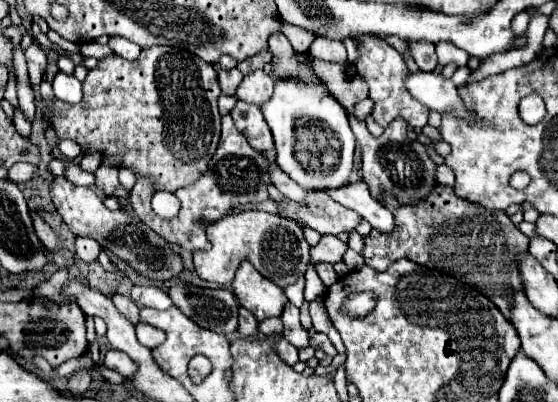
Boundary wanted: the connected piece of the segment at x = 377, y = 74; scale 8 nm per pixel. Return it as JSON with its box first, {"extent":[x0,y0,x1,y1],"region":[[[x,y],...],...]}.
{"extent":[354,37,428,129],"region":[[[360,37],[356,45],[358,45],[358,59],[354,65],[370,87],[370,99],[374,101],[372,117],[376,119],[376,123],[380,127],[388,127],[390,121],[400,117],[408,125],[422,129],[428,119],[428,109],[420,105],[412,95],[408,95],[408,91],[404,89],[404,77],[408,77],[410,71],[402,61],[402,55],[380,37]]]}

